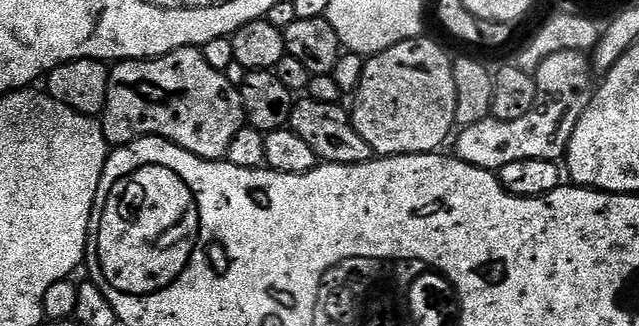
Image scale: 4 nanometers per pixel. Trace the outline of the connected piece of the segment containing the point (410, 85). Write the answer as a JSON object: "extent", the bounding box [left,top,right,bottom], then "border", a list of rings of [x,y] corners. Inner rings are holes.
{"extent":[349,38,457,156],"border":[[[427,38],[406,39],[364,62],[361,85],[353,93],[355,104],[350,104],[349,114],[357,133],[369,141],[376,156],[435,153],[456,130],[457,85],[453,85],[453,59]]]}

